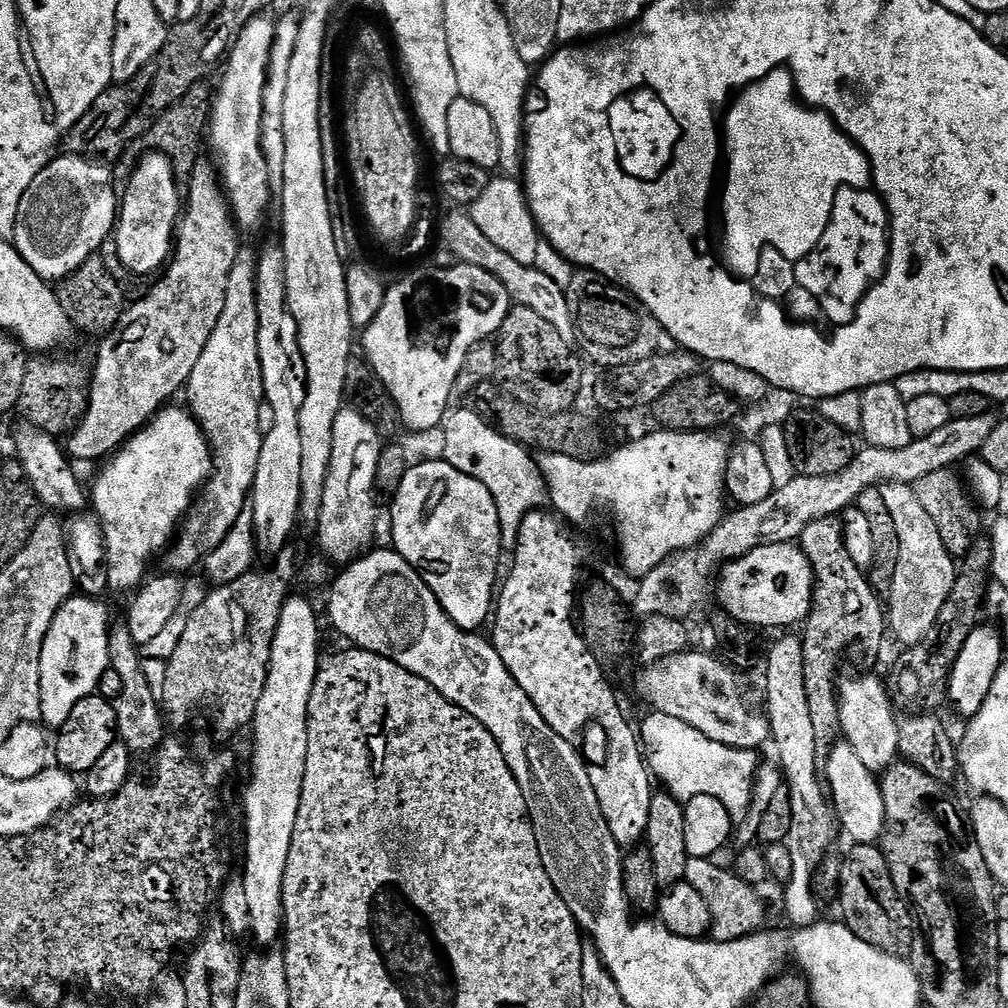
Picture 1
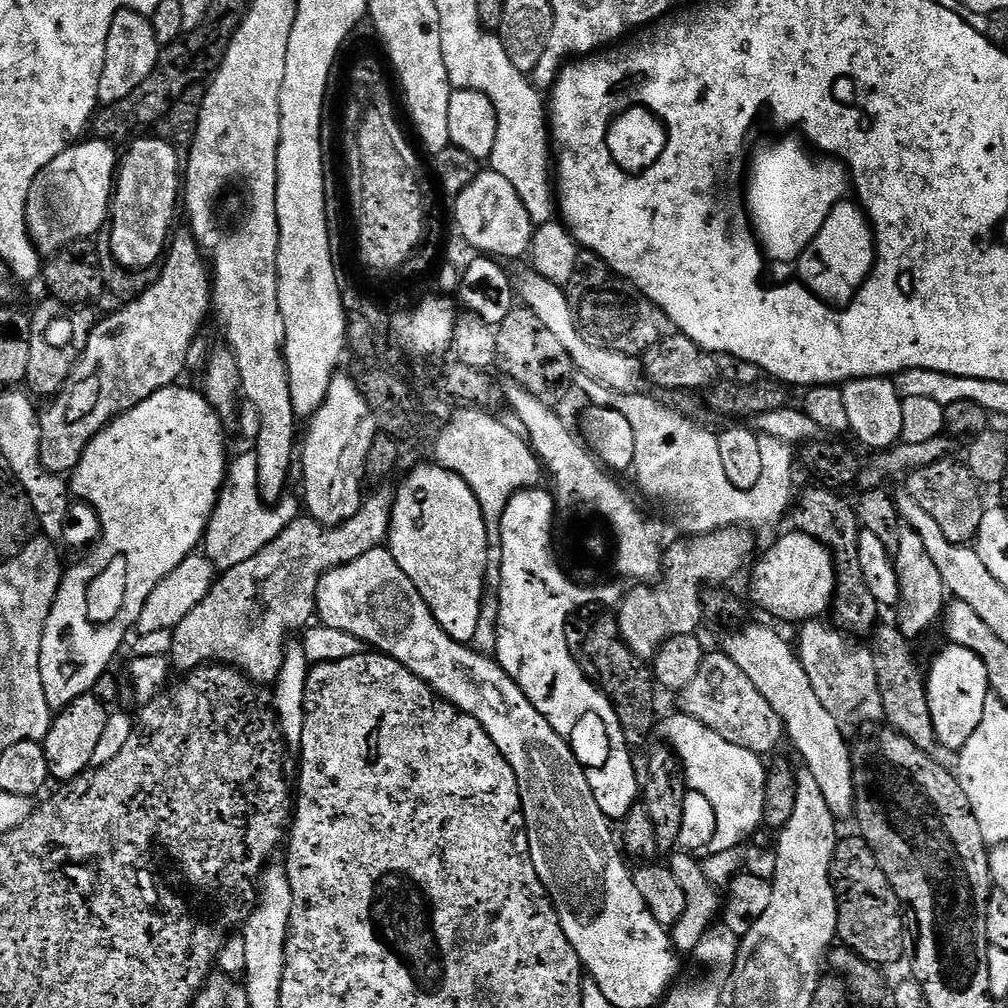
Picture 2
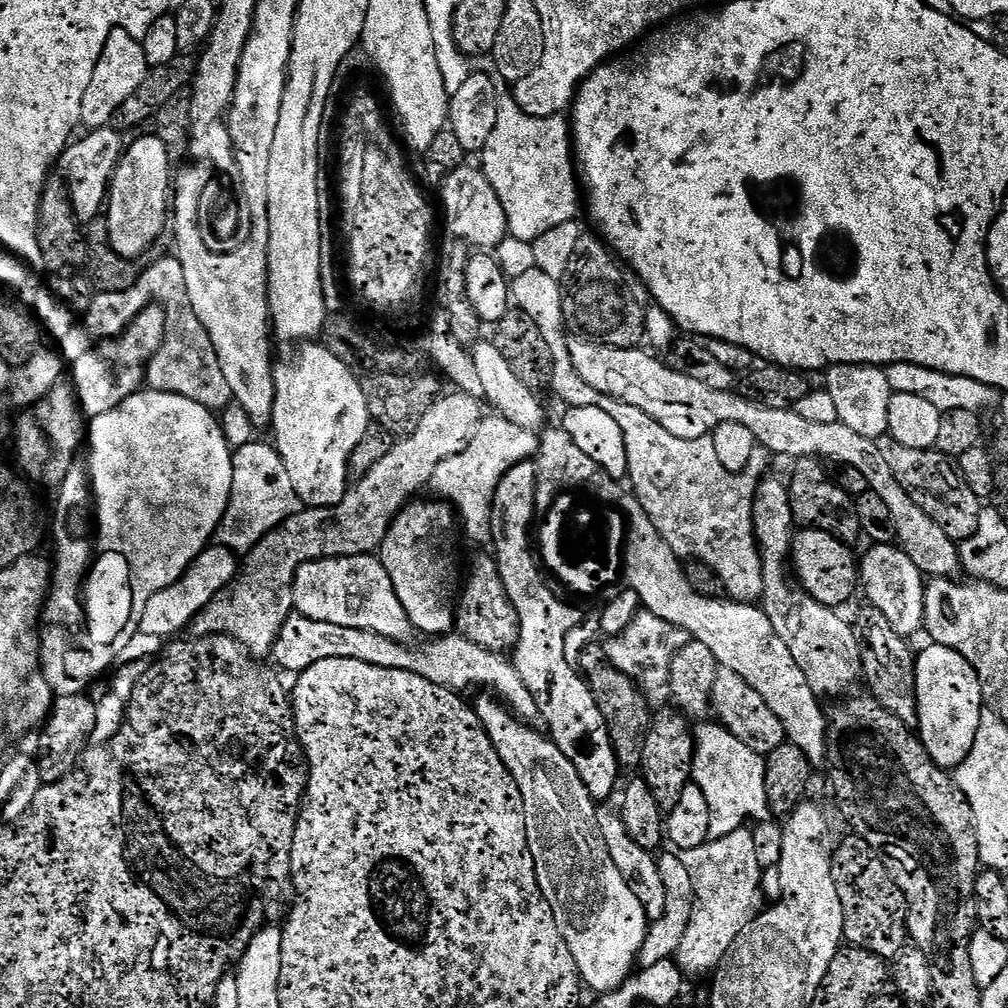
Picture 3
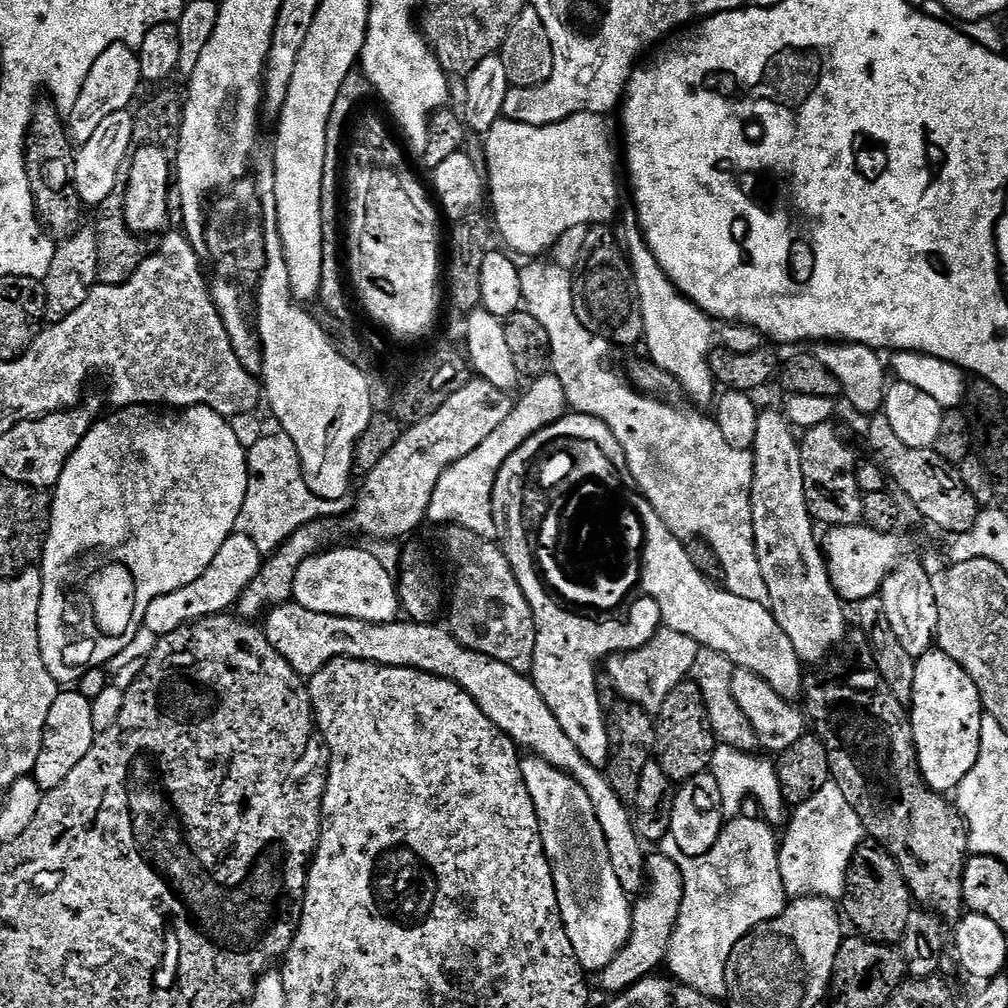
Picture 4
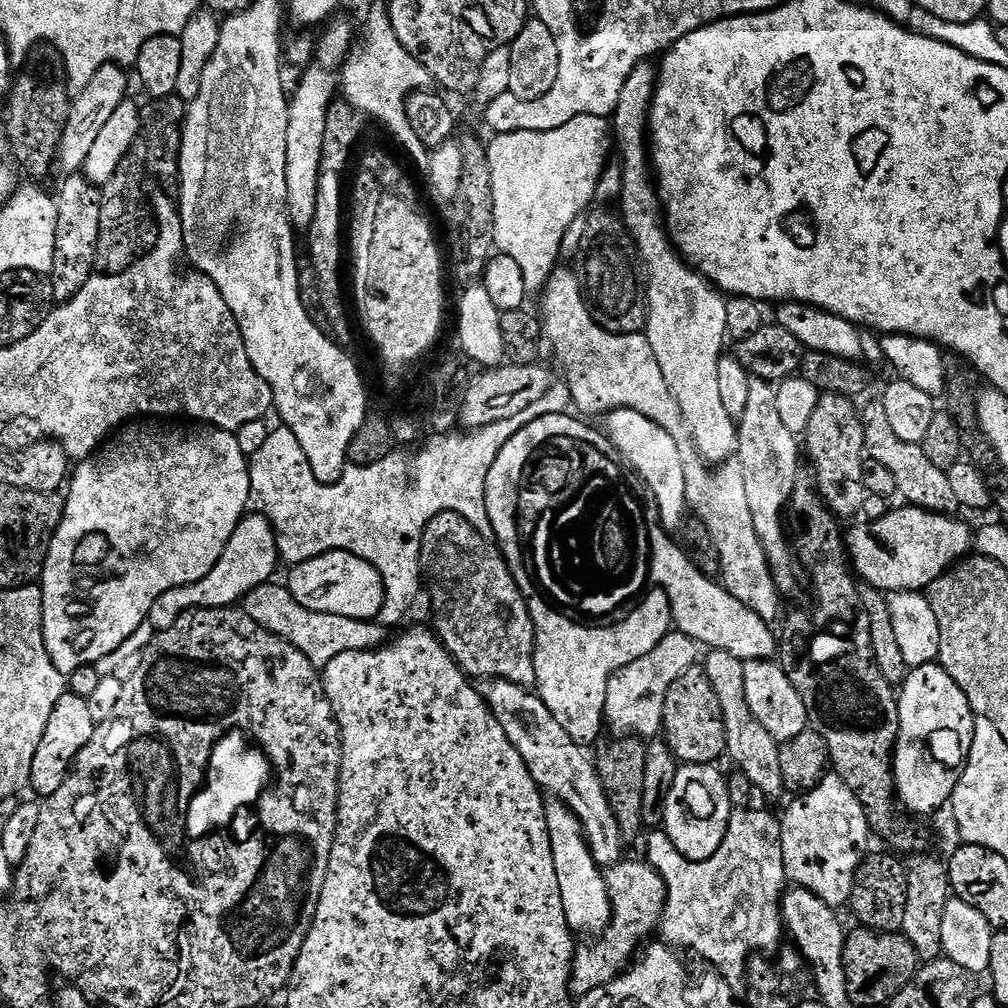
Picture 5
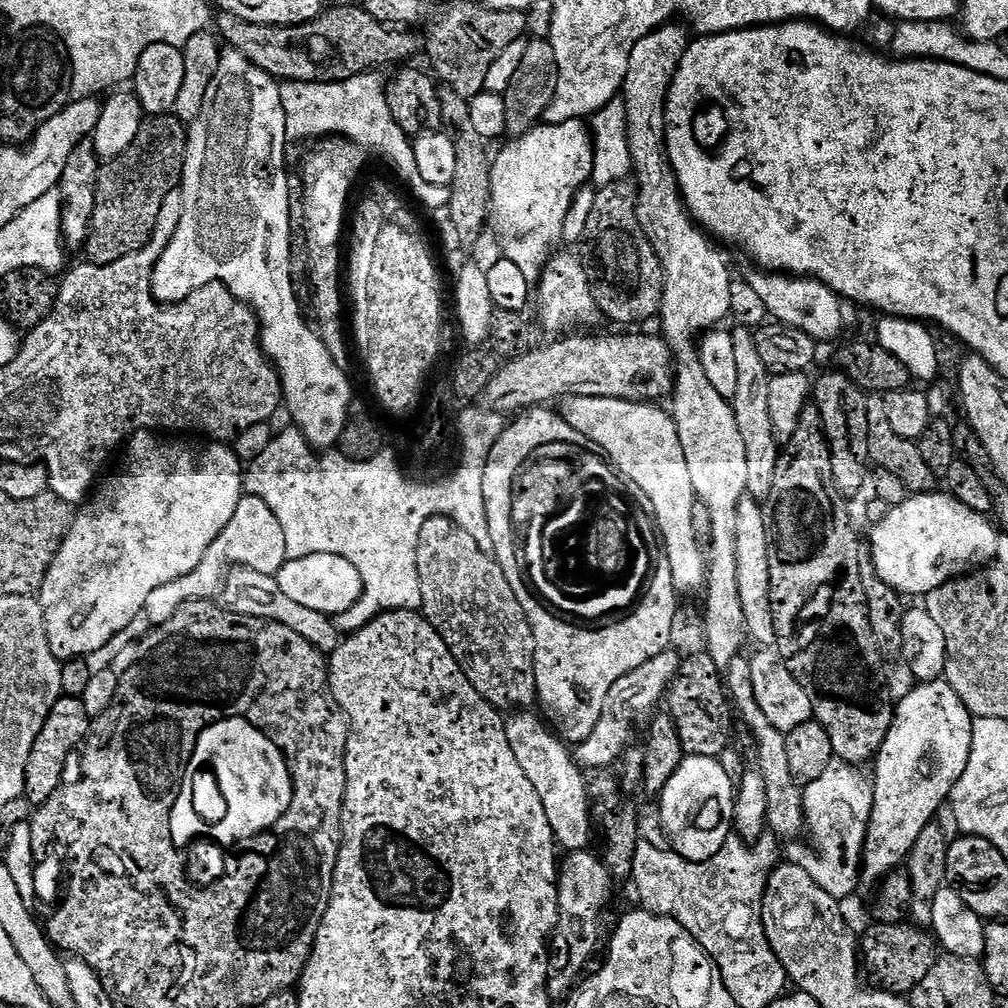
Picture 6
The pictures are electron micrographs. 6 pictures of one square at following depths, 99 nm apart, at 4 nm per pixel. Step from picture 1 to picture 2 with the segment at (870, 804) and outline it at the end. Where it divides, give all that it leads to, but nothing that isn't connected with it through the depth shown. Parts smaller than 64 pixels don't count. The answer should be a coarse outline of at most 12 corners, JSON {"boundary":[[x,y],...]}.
{"boundary":[[752,624],[722,650],[774,706],[836,817],[854,812],[845,729],[800,656]]}

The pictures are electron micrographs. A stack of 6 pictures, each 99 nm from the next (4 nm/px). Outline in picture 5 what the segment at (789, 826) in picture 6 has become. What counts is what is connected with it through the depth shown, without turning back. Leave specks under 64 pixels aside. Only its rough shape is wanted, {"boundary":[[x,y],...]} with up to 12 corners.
{"boundary":[[744,661],[702,666],[726,726],[727,759],[761,796],[785,795],[780,744],[746,703]]}

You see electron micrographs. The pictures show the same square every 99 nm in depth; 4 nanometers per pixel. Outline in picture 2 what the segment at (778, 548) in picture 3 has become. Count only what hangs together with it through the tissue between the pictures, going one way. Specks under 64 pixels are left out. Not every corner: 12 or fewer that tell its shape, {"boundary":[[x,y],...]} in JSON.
{"boundary":[[799,625],[800,661],[842,726],[884,720],[871,647]]}

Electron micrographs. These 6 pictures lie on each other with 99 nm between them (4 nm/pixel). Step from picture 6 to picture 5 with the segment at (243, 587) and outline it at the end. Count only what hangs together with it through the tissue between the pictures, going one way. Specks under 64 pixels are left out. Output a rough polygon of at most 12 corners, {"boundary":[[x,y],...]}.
{"boundary":[[283,583],[242,611],[318,670],[385,643],[385,625],[306,610]]}

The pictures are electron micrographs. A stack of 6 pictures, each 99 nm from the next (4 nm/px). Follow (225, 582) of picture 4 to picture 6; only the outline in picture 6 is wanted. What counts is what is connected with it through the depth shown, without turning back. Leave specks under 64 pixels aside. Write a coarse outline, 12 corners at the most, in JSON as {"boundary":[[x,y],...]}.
{"boundary":[[243,495],[202,562],[158,586],[142,615],[170,622],[219,597],[233,566],[275,576],[288,560],[274,510]]}

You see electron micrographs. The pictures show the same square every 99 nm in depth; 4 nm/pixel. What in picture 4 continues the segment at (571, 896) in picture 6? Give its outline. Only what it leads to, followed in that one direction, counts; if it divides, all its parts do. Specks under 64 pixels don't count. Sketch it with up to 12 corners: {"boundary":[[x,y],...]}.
{"boundary":[[667,854],[646,860],[632,936],[598,974],[608,994],[665,963],[684,879]]}

